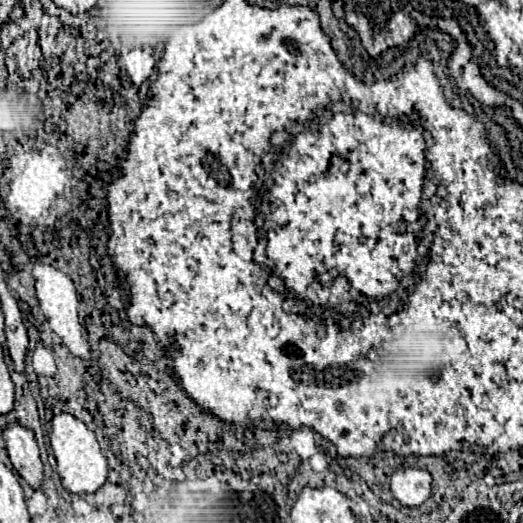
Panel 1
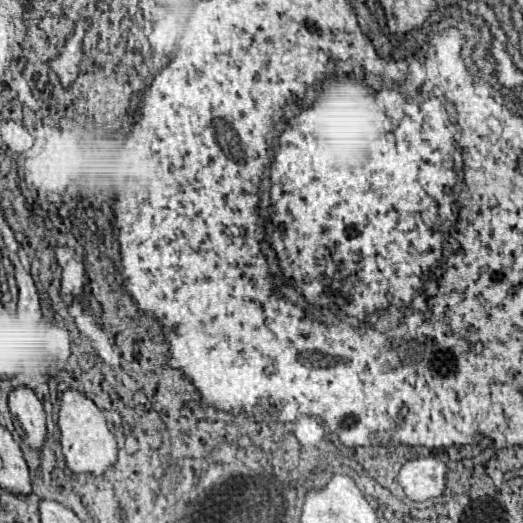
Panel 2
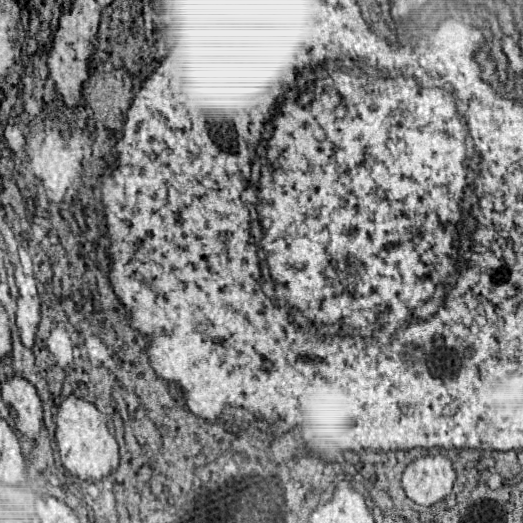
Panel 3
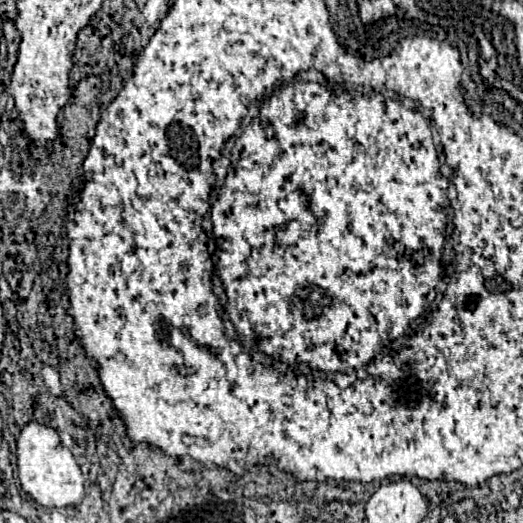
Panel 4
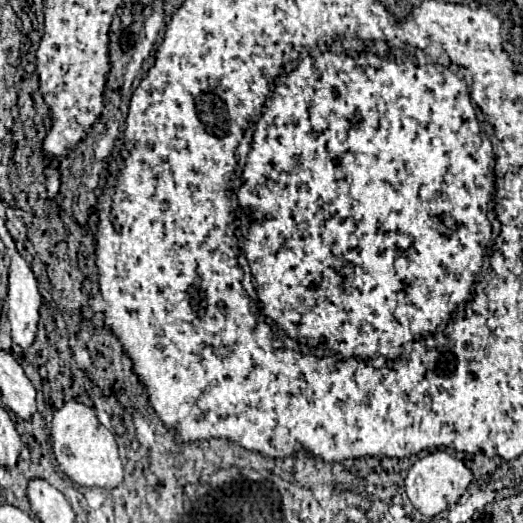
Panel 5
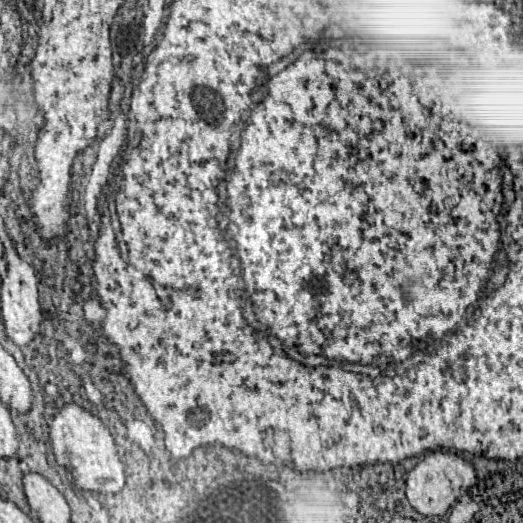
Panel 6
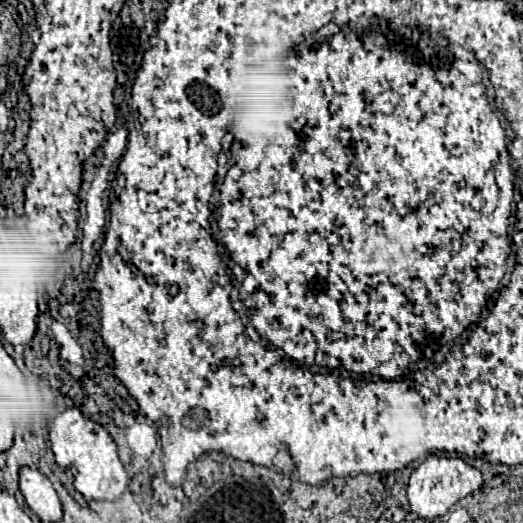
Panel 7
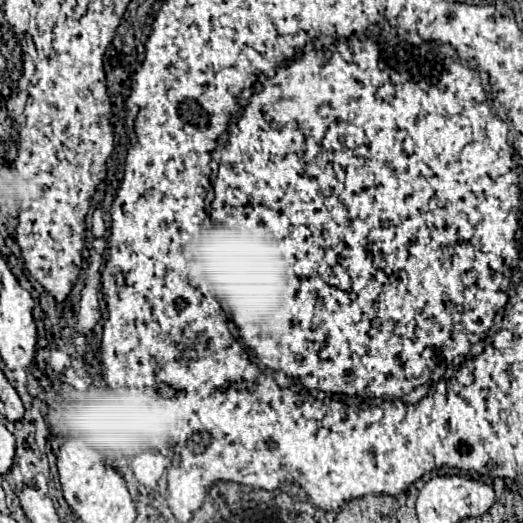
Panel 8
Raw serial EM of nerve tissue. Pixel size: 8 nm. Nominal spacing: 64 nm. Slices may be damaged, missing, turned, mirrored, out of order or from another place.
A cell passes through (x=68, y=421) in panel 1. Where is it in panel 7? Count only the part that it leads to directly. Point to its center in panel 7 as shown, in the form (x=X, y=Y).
(x=84, y=447)

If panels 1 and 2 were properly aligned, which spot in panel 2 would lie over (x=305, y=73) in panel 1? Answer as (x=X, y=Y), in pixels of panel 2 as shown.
(x=327, y=58)

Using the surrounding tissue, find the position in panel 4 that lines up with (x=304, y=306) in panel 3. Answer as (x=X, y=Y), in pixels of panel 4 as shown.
(x=269, y=332)

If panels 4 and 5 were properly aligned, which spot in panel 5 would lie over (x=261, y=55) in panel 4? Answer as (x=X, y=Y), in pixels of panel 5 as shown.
(x=293, y=29)

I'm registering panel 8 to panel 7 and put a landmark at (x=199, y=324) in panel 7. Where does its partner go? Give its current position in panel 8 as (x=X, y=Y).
(x=201, y=344)

